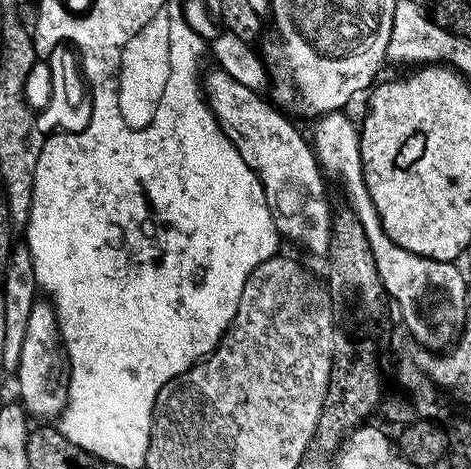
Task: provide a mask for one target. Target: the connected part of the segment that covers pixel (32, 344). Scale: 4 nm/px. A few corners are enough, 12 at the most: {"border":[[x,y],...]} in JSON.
{"border":[[49,300],[34,302],[18,393],[31,418],[66,409],[64,346]]}

